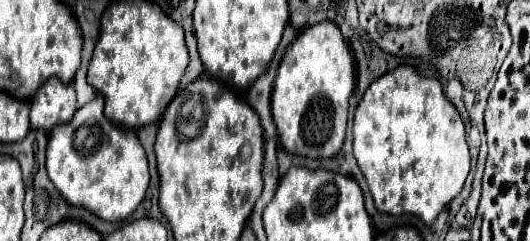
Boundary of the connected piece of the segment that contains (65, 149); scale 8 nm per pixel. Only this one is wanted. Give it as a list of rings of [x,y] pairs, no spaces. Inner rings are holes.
[[[96,96],[76,110],[68,124],[56,126],[46,146],[48,178],[68,204],[84,206],[106,222],[126,220],[144,200],[148,188],[148,160],[134,130],[124,130],[104,116],[104,96]]]

